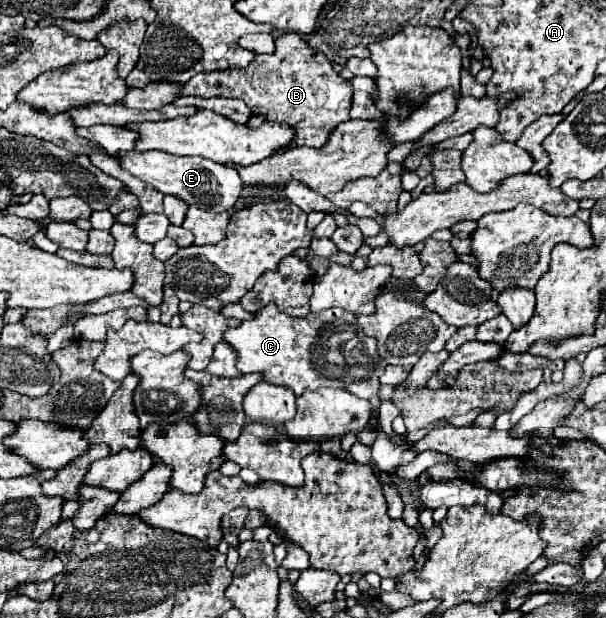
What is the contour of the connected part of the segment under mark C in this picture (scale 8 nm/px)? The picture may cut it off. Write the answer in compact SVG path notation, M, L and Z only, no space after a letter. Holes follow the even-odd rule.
M265 305L253 313L253 319L229 329L223 341L237 351L241 373L259 373L267 383L289 387L297 397L305 389L341 387L357 397L371 399L379 395L379 377L387 365L375 349L375 339L359 329L353 313L339 307L297 319L281 313L277 305ZM311 351L317 353L317 361L311 361Z

